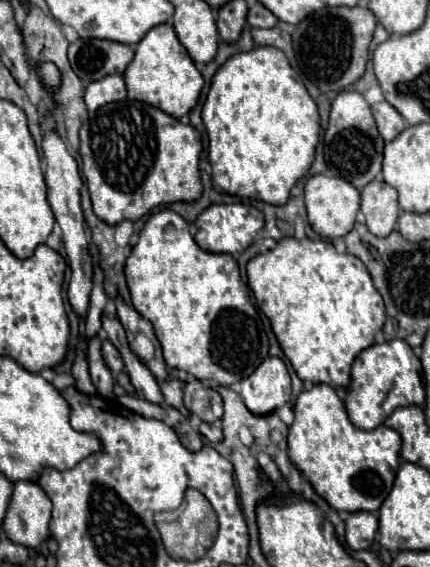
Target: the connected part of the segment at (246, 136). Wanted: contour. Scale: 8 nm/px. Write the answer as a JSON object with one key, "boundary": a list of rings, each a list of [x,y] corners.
{"boundary":[[[254,47],[248,53],[230,57],[214,75],[210,93],[202,107],[202,121],[208,131],[210,147],[208,159],[212,165],[214,189],[240,198],[255,199],[284,205],[290,189],[302,179],[314,163],[314,151],[320,141],[320,115],[314,99],[308,95],[304,83],[296,79],[286,55],[276,47]]]}

